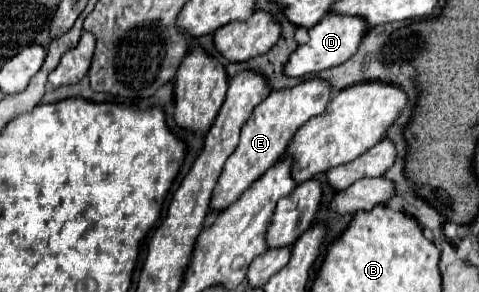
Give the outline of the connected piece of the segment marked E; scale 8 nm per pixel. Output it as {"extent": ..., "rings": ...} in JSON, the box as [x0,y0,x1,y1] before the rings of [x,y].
{"extent":[210,78,334,206],"rings":[[[320,78],[304,80],[294,88],[272,90],[270,96],[264,102],[260,102],[260,106],[252,112],[252,116],[242,126],[240,144],[224,164],[224,170],[214,188],[210,206],[232,204],[256,178],[260,178],[286,152],[286,146],[290,144],[298,128],[302,128],[304,122],[316,116],[318,112],[326,110],[326,106],[332,100],[332,90],[334,88],[330,86],[330,82],[320,80]]]}

